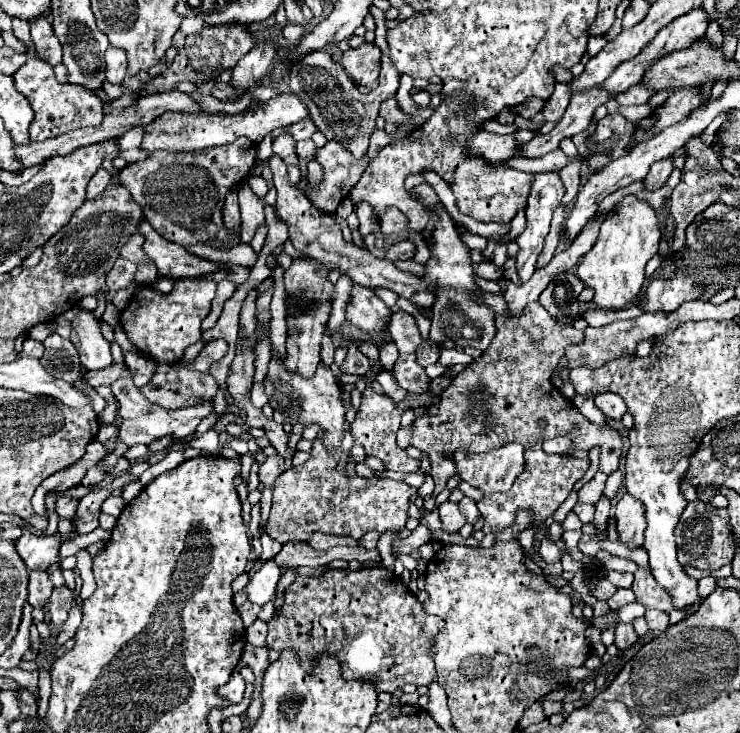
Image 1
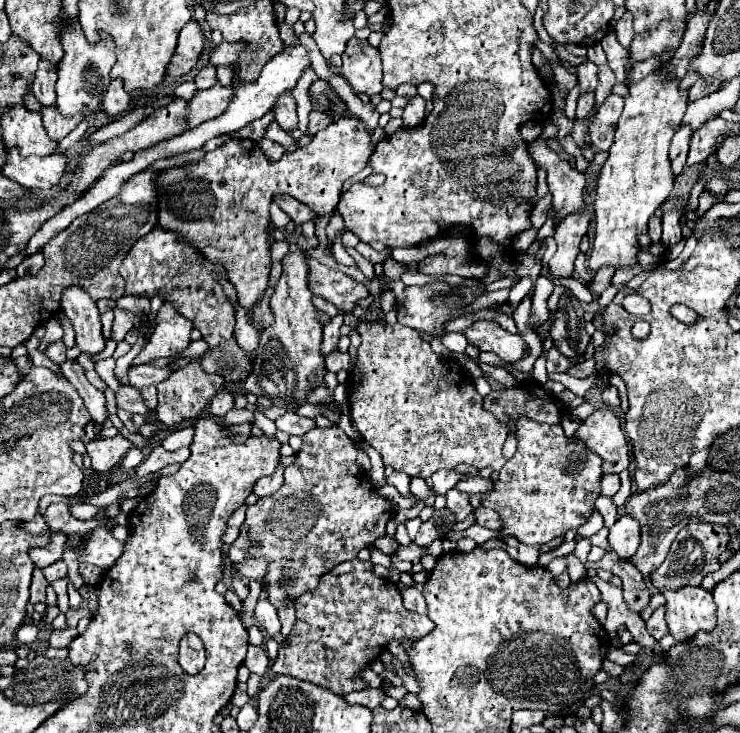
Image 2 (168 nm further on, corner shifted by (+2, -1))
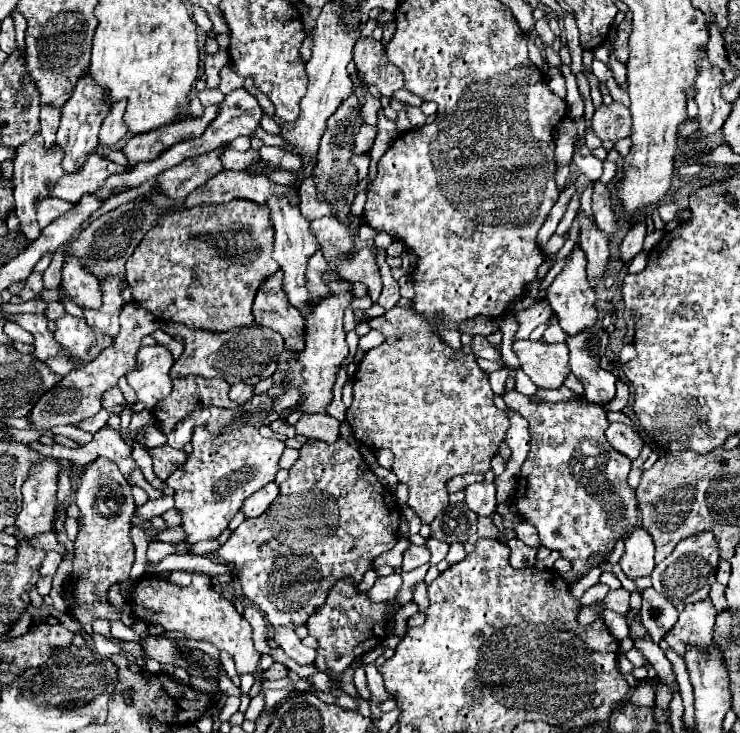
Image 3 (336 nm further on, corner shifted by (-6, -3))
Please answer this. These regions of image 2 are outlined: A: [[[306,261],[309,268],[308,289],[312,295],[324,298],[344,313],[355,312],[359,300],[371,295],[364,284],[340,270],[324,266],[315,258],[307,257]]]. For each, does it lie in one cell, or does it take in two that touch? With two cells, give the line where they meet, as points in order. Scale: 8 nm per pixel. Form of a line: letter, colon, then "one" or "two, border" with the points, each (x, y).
A: one

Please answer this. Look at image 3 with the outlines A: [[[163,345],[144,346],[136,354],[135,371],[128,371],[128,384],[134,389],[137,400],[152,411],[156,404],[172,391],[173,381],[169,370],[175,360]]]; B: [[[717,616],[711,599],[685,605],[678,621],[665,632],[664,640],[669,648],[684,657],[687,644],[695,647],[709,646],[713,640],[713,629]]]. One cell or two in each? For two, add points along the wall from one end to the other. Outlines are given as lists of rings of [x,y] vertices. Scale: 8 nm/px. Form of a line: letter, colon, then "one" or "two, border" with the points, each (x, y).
A: one
B: one

